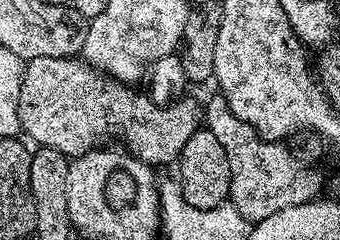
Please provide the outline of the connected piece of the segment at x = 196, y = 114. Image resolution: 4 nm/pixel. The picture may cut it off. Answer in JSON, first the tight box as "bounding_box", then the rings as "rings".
{"bounding_box":[18,58,202,166],"rings":[[[34,58],[27,61],[24,84],[18,98],[20,132],[33,145],[58,150],[64,156],[75,158],[101,147],[112,128],[114,135],[124,139],[123,147],[144,164],[159,166],[168,164],[171,160],[173,163],[182,154],[182,146],[186,146],[190,134],[202,127],[201,105],[196,105],[189,98],[177,98],[171,104],[156,104],[151,96],[139,96],[136,91],[135,87],[121,84],[111,76],[96,71],[91,64],[84,63],[80,58]]]}

